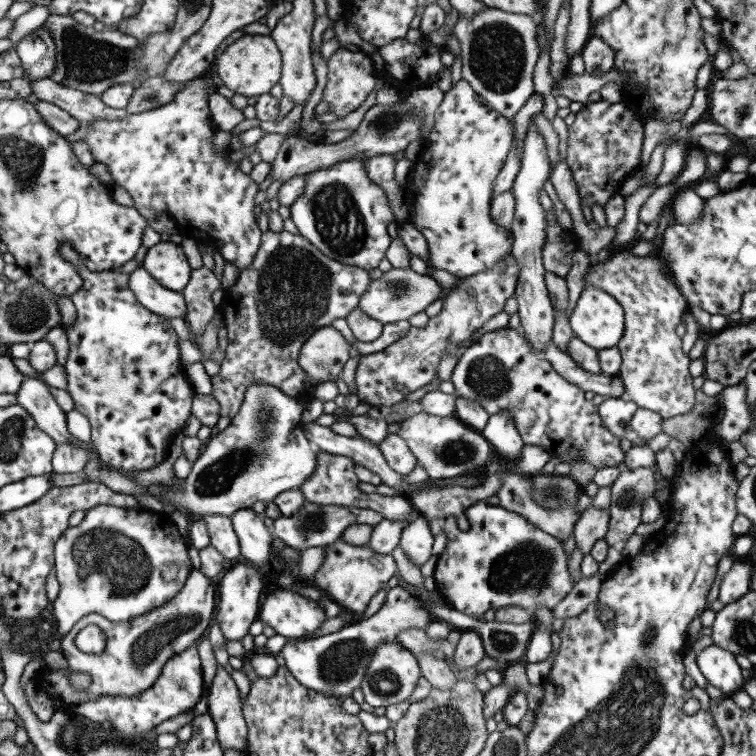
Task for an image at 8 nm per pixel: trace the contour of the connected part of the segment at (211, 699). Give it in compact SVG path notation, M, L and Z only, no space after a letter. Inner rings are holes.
M217 667L207 692L207 713L215 726L215 737L221 752L231 748L245 754L246 724L241 705L243 689L235 684L223 667Z

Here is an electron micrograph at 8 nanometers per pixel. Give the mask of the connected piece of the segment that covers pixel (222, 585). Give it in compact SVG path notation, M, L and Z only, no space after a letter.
M240 563L227 570L219 584L219 603L217 606L217 614L215 614L215 622L221 630L221 634L225 641L241 640L251 622L258 618L259 610L259 594L261 594L261 574L257 568L253 568L251 564Z

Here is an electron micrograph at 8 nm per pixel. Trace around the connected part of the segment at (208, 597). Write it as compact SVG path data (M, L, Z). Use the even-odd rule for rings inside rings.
M192 568L175 597L143 615L123 622L111 622L95 613L81 617L63 635L60 651L67 662L67 668L39 670L38 680L43 684L41 691L49 697L55 710L66 710L67 705L93 701L97 697L133 697L143 689L151 687L160 676L160 668L166 660L190 645L195 645L207 631L215 608L215 588L211 584L211 579ZM89 624L95 624L105 633L105 647L99 654L81 652L74 645L77 631ZM72 672L87 674L90 677L89 686L75 689L69 683Z

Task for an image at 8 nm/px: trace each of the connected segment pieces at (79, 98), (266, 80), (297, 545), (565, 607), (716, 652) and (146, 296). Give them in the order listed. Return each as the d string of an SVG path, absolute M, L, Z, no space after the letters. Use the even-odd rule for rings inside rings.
M23 71L21 78L29 82L37 100L58 106L79 122L89 122L97 119L115 120L129 115L125 109L105 106L97 95L63 86L51 81L49 77L31 80L27 77L27 73Z
M243 34L223 50L216 58L216 73L227 90L241 96L259 96L269 92L280 78L282 61L274 40L263 34Z
M305 502L303 508L299 508L293 516L276 518L271 524L271 530L273 530L273 536L279 538L287 547L302 551L311 547L325 547L334 544L345 531L345 528L351 524L361 523L374 527L381 519L383 516L379 512L369 510L369 508L319 505Z
M597 573L589 578L582 576L573 584L571 591L561 601L557 602L553 608L550 608L551 614L564 616L583 612L587 605L594 603L596 600L601 580L601 576Z
M709 645L697 653L696 664L707 683L718 688L723 697L741 690L745 682L734 654L717 645Z
M142 266L128 274L129 290L141 306L167 320L171 317L185 320L186 304L180 292L163 288Z

